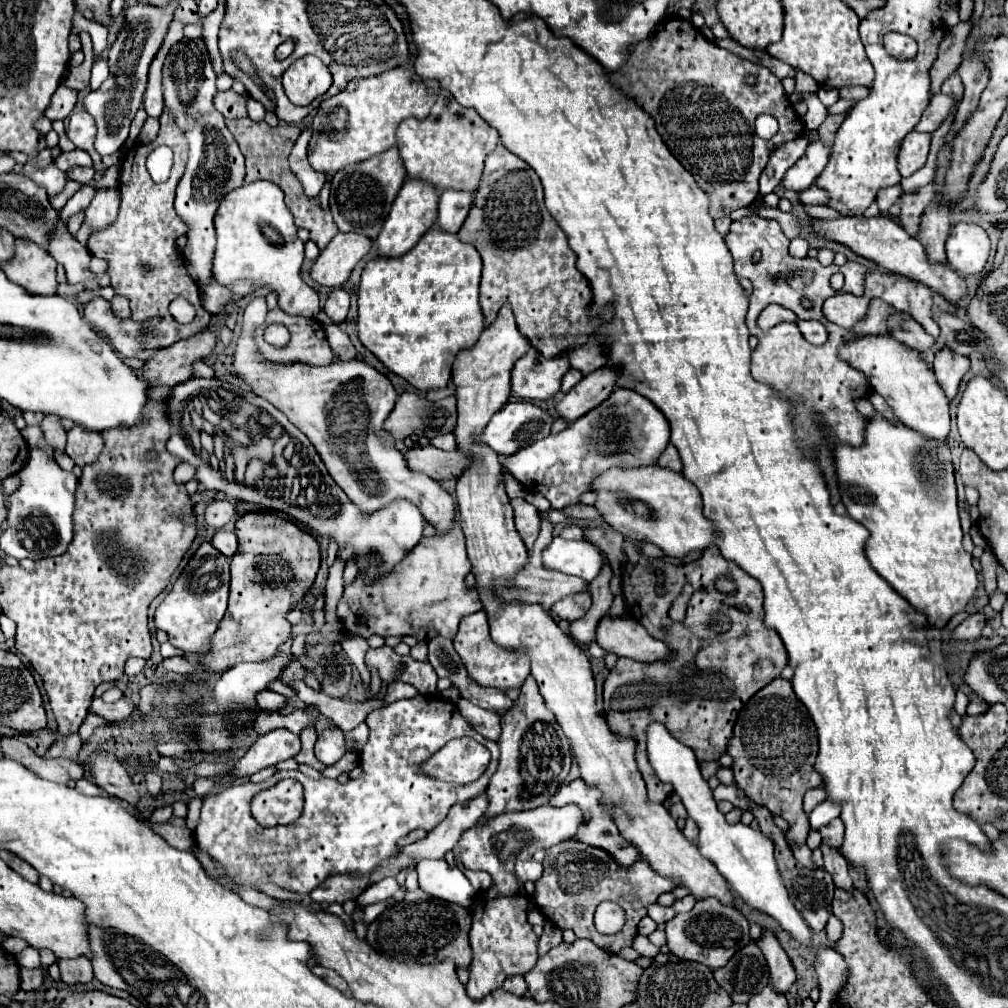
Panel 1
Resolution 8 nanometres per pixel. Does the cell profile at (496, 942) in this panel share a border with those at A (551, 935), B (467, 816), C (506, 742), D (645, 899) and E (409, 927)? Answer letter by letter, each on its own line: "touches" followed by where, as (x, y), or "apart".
A: touches (536, 947)
B: touches (461, 835)
C: touches (511, 811)
D: touches (560, 843)
E: touches (468, 939)

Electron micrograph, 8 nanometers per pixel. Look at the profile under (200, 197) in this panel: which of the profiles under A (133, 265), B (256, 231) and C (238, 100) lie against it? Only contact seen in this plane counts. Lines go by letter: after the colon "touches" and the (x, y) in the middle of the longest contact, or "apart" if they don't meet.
A: touches (183, 169)
B: touches (215, 229)
C: touches (217, 108)

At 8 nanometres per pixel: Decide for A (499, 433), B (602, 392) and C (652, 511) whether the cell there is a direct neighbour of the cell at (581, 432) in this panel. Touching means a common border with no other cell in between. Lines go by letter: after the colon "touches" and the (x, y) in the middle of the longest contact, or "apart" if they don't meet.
A: touches (525, 447)
B: touches (593, 407)
C: touches (619, 468)

